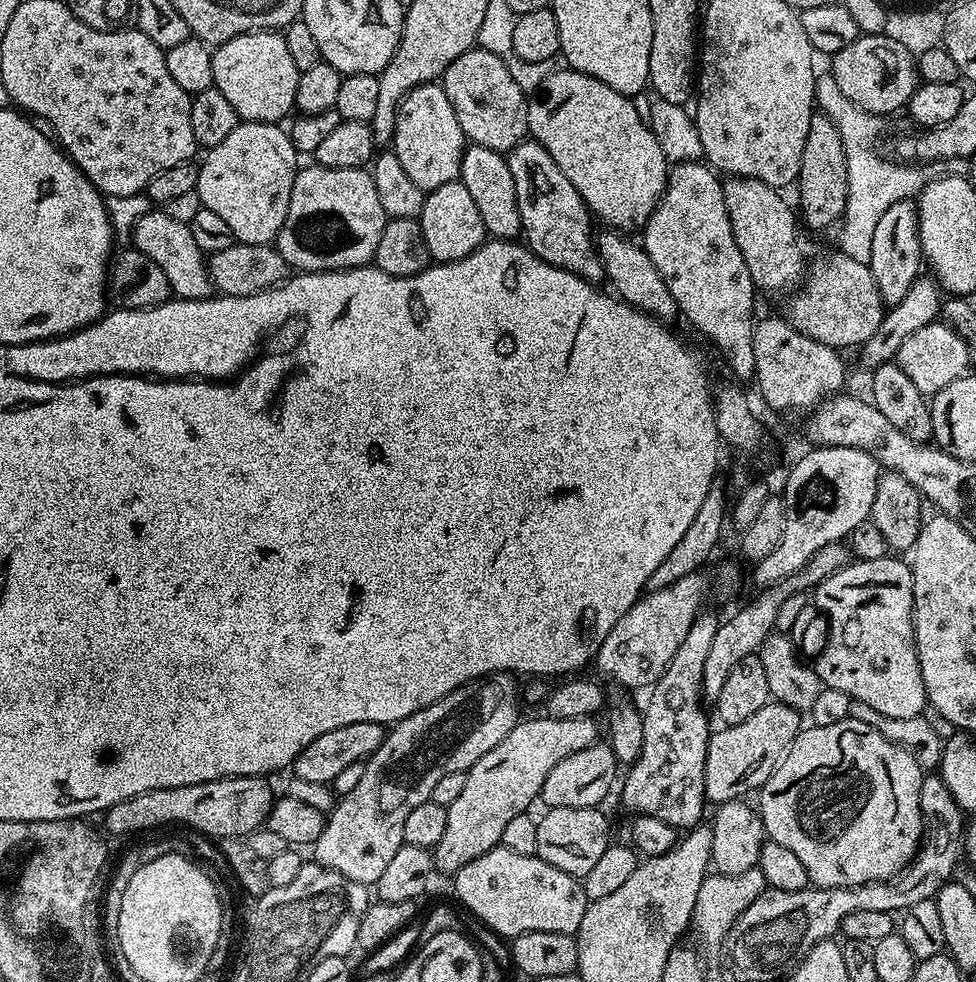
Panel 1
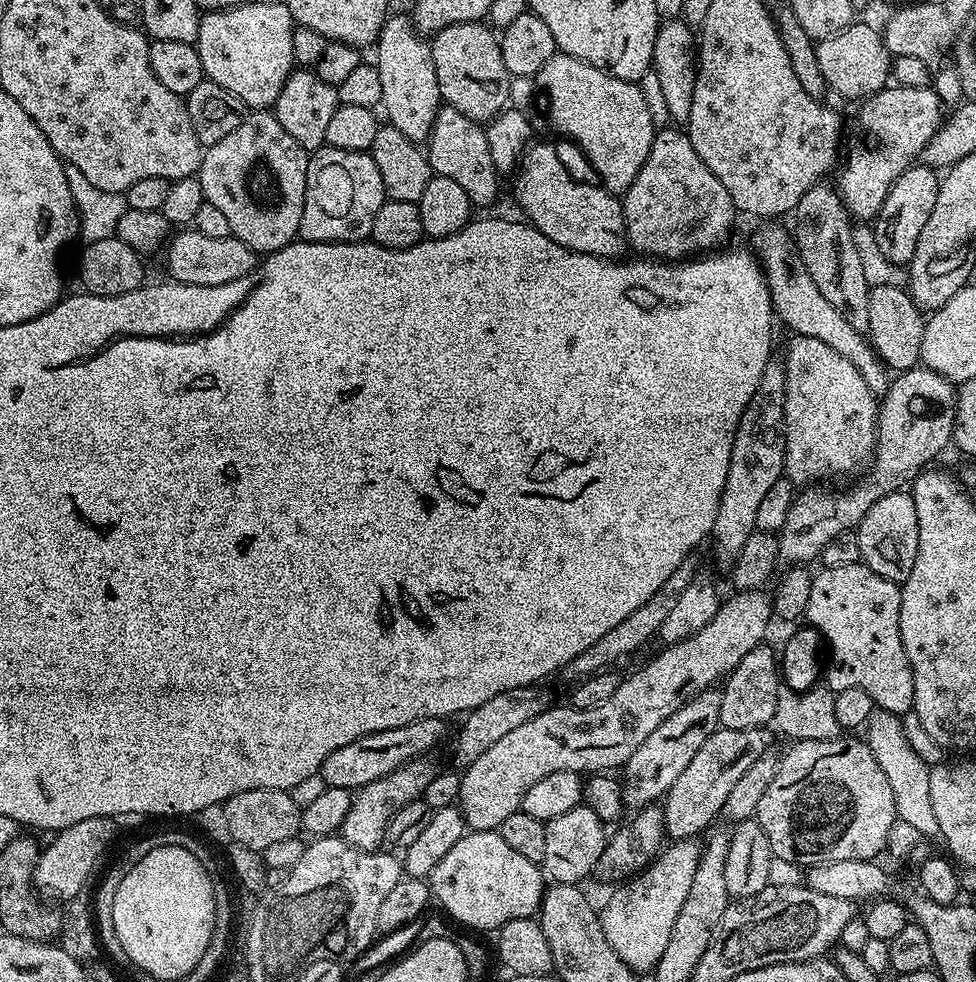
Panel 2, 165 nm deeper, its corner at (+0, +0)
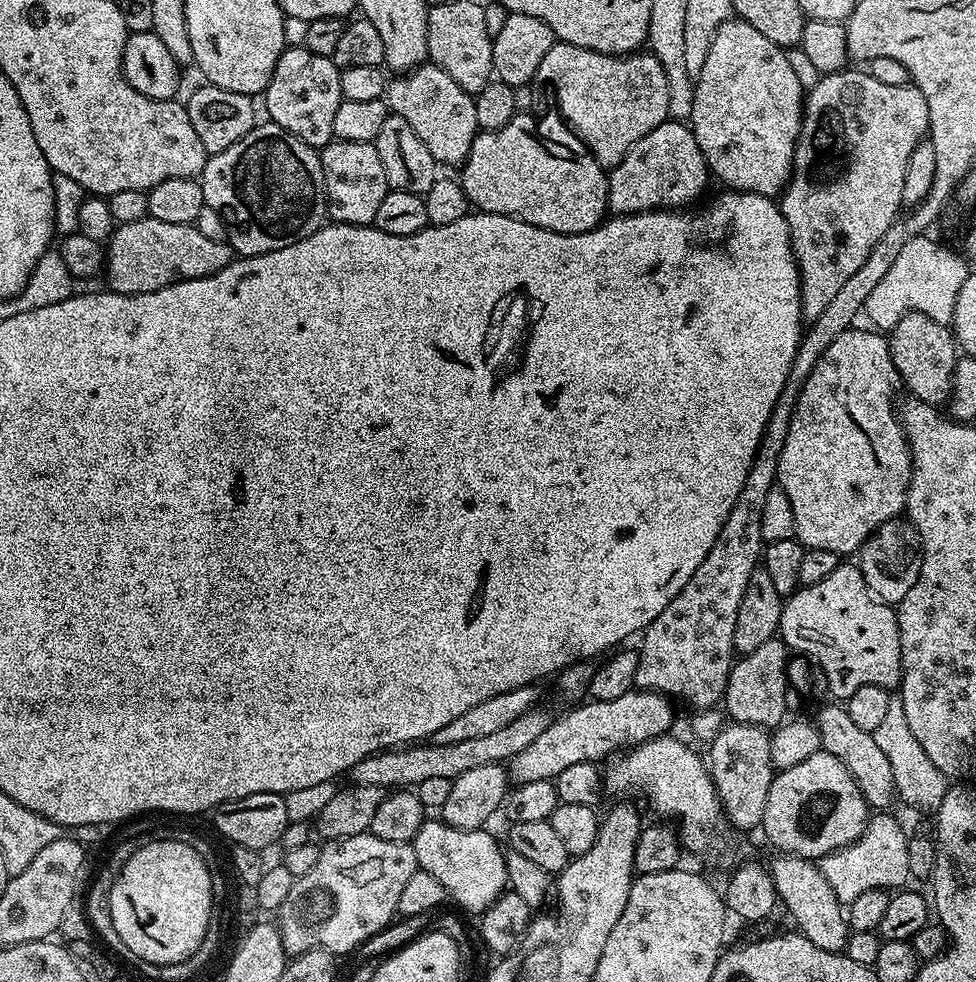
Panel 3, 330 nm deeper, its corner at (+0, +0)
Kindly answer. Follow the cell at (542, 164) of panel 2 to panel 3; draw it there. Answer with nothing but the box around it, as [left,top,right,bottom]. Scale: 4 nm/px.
[458,111,609,234]

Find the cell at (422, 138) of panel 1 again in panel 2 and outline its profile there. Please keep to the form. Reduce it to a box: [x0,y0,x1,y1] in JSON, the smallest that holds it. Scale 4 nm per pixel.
[374,15,442,142]

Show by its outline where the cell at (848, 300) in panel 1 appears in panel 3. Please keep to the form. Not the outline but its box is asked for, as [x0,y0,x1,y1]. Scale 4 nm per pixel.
[888,312,958,406]

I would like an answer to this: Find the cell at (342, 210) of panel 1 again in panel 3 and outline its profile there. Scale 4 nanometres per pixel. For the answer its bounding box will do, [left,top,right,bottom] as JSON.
[319,139,390,225]

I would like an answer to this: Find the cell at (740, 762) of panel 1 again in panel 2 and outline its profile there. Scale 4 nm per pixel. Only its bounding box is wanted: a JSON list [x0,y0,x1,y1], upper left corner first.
[662,727,769,841]

